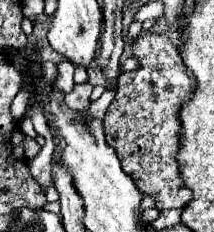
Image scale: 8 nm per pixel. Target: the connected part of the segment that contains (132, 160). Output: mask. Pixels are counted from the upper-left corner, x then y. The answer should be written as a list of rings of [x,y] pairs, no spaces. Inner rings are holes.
[[[141,33],[133,43],[133,55],[141,61],[141,67],[119,75],[117,97],[103,119],[105,139],[117,151],[121,167],[133,177],[141,193],[151,193],[157,199],[159,211],[181,209],[191,201],[191,191],[183,183],[177,163],[181,139],[179,111],[193,97],[195,79],[167,35]]]

